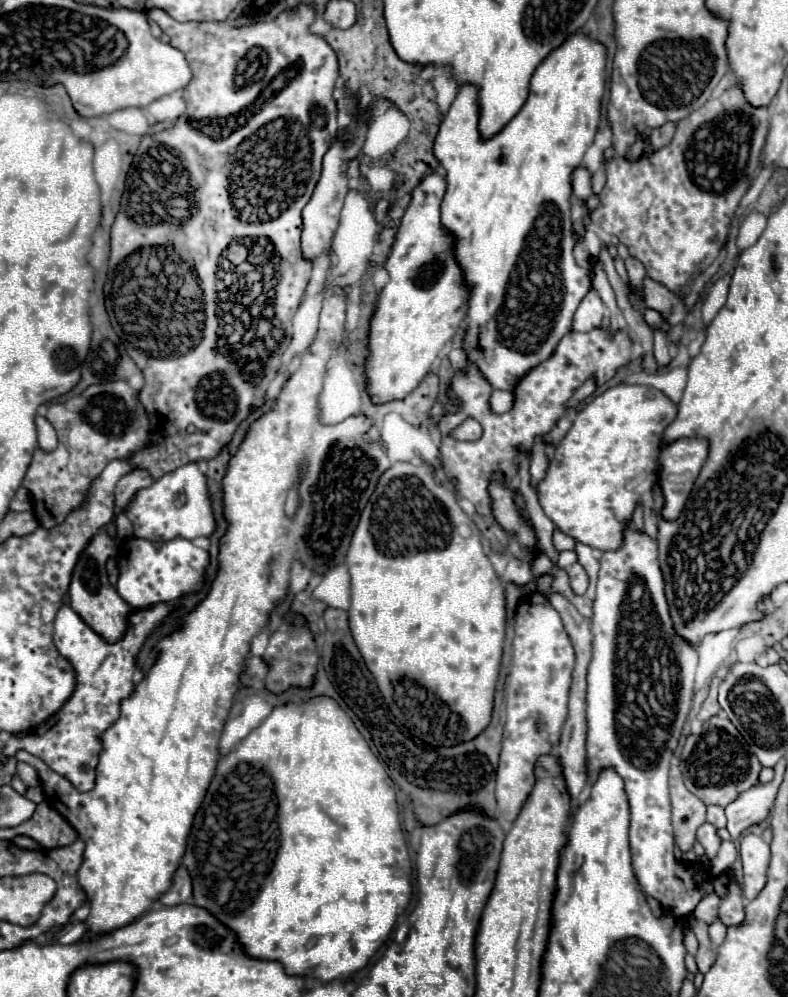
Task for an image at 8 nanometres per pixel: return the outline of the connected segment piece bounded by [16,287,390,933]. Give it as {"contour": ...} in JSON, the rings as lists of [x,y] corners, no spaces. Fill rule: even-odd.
{"contour":[[[334,287],[334,295],[328,295],[322,303],[320,327],[310,345],[310,353],[300,357],[300,367],[282,387],[274,409],[264,413],[250,427],[238,453],[230,459],[224,477],[224,515],[230,527],[220,545],[220,573],[212,583],[208,597],[186,617],[182,631],[176,631],[158,643],[158,659],[154,667],[136,687],[132,697],[122,703],[120,719],[102,735],[104,751],[100,753],[100,763],[96,767],[96,787],[88,793],[80,793],[66,777],[52,771],[44,761],[26,751],[16,755],[18,761],[38,769],[46,801],[60,811],[86,843],[78,881],[92,907],[86,919],[90,933],[108,933],[132,923],[172,885],[172,875],[186,849],[192,819],[220,759],[218,739],[228,709],[232,707],[234,693],[238,691],[238,675],[242,671],[244,655],[250,649],[252,637],[268,621],[268,613],[286,597],[290,563],[302,559],[314,573],[326,573],[342,563],[362,509],[374,493],[380,475],[390,469],[384,449],[378,443],[366,443],[362,439],[362,435],[372,427],[372,419],[356,415],[334,427],[322,427],[318,423],[316,397],[322,389],[328,357],[344,343],[344,317],[346,295],[344,289]],[[302,461],[308,461],[310,467],[300,483],[300,509],[296,517],[290,519],[284,515],[286,491],[296,483],[300,475],[298,465]]]}

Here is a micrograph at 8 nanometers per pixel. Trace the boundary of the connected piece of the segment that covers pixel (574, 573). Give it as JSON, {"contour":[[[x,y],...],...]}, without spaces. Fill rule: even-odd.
{"contour":[[[574,563],[572,567],[566,569],[570,575],[570,587],[576,595],[584,595],[588,589],[588,575],[580,563]]]}

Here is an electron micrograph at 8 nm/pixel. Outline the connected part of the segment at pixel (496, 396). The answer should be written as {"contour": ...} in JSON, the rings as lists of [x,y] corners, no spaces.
{"contour":[[[494,391],[490,405],[494,413],[508,413],[514,405],[514,393],[512,391]]]}

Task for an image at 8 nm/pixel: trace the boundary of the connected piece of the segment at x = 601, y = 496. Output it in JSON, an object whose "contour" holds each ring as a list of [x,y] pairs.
{"contour":[[[616,385],[602,395],[594,397],[574,419],[572,429],[556,445],[554,459],[548,465],[546,477],[538,483],[538,499],[544,513],[552,523],[574,541],[600,551],[618,549],[622,543],[624,519],[632,517],[632,511],[644,491],[650,491],[656,479],[662,485],[666,505],[662,509],[664,519],[676,519],[692,491],[696,475],[708,455],[708,441],[702,438],[684,438],[668,446],[662,446],[660,435],[672,423],[676,405],[660,391],[646,385]]]}

